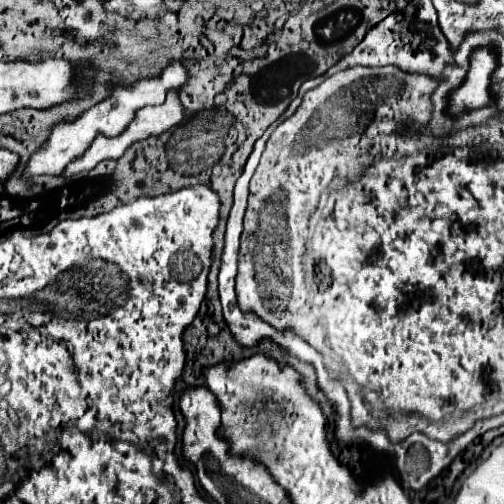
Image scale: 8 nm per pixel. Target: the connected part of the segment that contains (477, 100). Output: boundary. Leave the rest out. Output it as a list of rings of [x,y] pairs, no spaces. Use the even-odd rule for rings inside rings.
[[[481,48],[471,58],[469,74],[461,88],[451,92],[451,114],[461,114],[465,110],[483,108],[489,104],[489,76],[496,68],[495,52],[491,48]],[[483,62],[483,64],[477,64]]]

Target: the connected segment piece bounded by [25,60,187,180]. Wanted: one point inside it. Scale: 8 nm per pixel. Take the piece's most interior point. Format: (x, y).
(68, 141)

